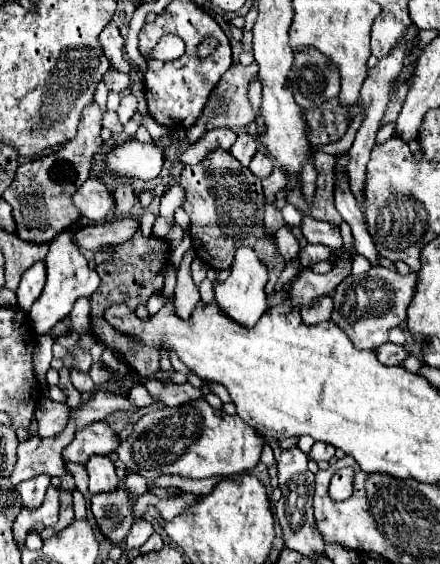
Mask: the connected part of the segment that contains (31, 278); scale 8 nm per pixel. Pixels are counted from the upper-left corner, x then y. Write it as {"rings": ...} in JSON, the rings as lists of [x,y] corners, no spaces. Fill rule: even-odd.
{"rings":[[[34,263],[20,279],[20,285],[16,289],[18,305],[22,311],[30,311],[32,303],[40,297],[40,291],[44,289],[44,263]]]}

